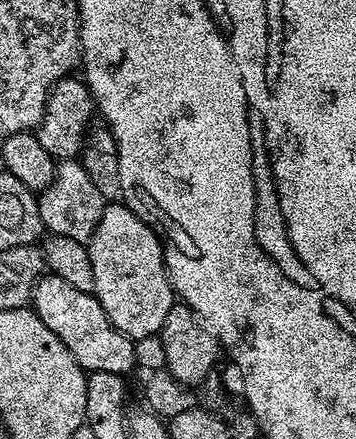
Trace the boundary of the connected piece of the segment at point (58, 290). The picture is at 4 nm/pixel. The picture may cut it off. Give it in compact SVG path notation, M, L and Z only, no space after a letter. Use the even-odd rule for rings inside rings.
M47 271L33 287L29 305L35 310L41 323L45 323L45 327L49 327L49 331L53 331L53 335L57 335L61 343L65 343L69 355L73 355L73 359L77 359L77 363L87 373L109 371L127 375L130 369L136 368L134 341L117 331L113 323L109 323L109 315L105 315L94 293L77 291L77 287Z

